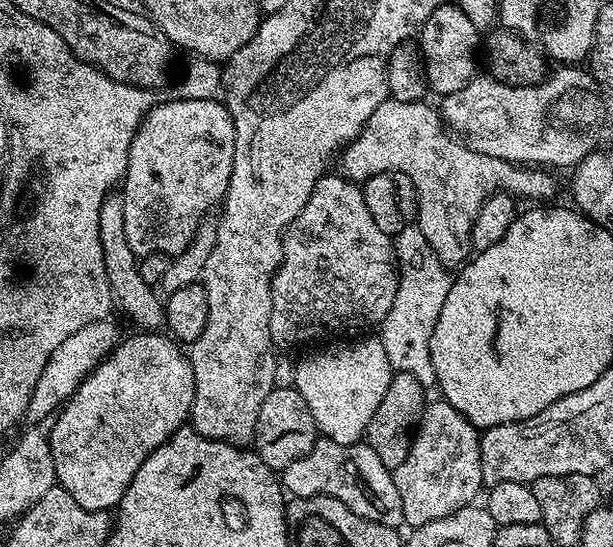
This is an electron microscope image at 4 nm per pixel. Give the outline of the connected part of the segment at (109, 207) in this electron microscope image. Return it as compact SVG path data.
M109 194L101 201L99 242L103 246L101 260L107 270L114 305L118 309L121 307L138 324L136 326L138 329L146 332L156 332L164 329L165 305L162 297L155 291L154 285L143 282L139 258L127 246L127 234L123 231L123 206L121 205L120 195Z

